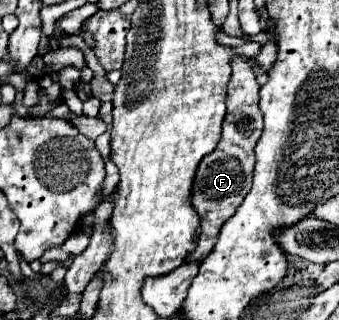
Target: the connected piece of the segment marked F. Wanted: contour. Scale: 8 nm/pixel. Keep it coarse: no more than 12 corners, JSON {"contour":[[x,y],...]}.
{"contour":[[232,62],[222,138],[198,164],[190,202],[212,252],[252,186],[262,134],[258,82]]}

